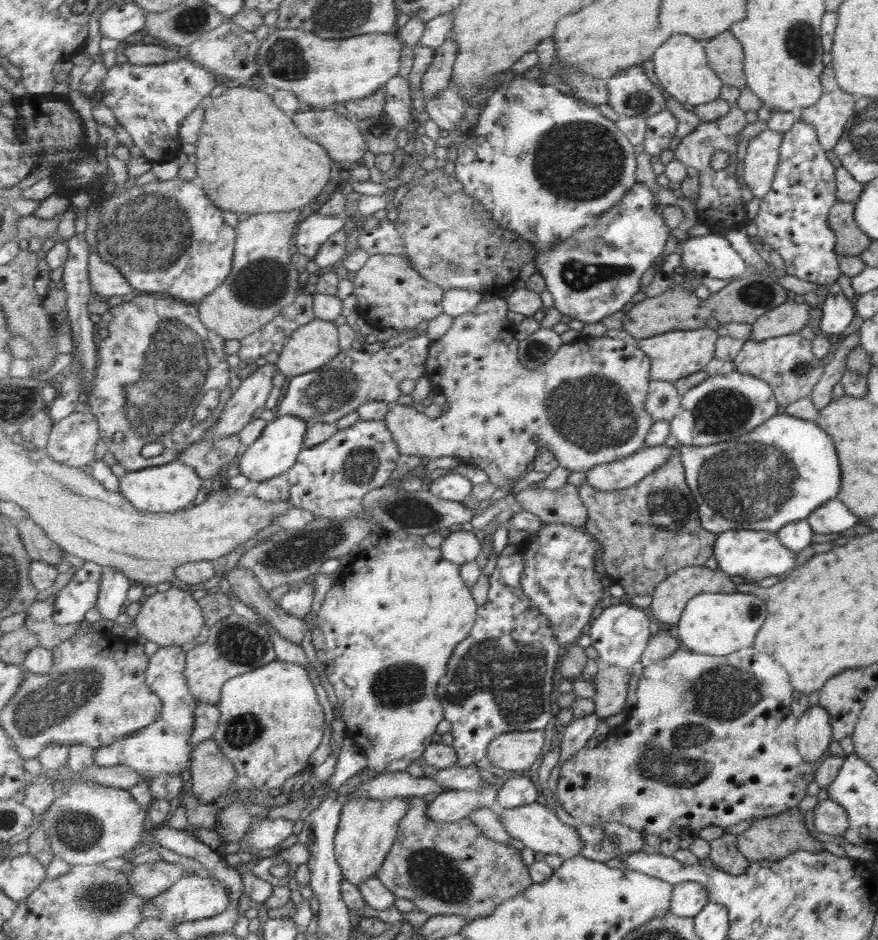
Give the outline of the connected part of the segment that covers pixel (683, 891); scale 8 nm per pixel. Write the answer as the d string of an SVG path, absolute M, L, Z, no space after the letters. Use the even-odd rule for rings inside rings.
M686 882L677 886L673 898L673 913L678 916L695 917L709 902L709 890L706 886Z

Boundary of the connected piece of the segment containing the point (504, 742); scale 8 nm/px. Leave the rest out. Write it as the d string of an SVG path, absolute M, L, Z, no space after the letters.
M516 731L497 736L490 748L492 764L509 771L528 772L546 752L546 732Z

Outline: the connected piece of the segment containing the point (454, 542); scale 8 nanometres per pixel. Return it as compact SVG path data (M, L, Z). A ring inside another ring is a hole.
M473 531L447 533L447 539L441 546L448 560L463 565L474 562L482 552L481 534Z

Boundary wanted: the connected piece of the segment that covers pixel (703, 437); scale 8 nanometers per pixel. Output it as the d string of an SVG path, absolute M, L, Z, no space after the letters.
M738 372L709 376L683 395L678 415L671 423L671 432L681 445L708 446L737 439L752 432L778 412L773 390L765 380Z

